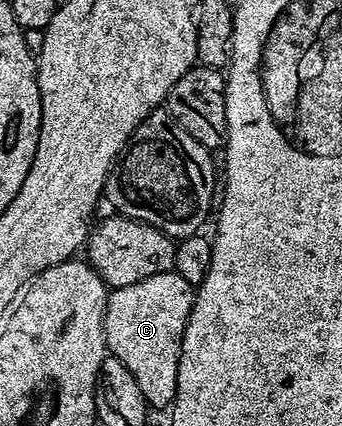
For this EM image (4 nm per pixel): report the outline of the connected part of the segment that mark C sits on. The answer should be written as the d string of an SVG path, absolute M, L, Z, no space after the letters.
M174 271L149 275L141 283L129 283L129 287L111 289L107 294L103 320L107 353L129 367L129 375L137 379L137 387L152 410L166 410L175 404L181 339L194 302L195 289Z

